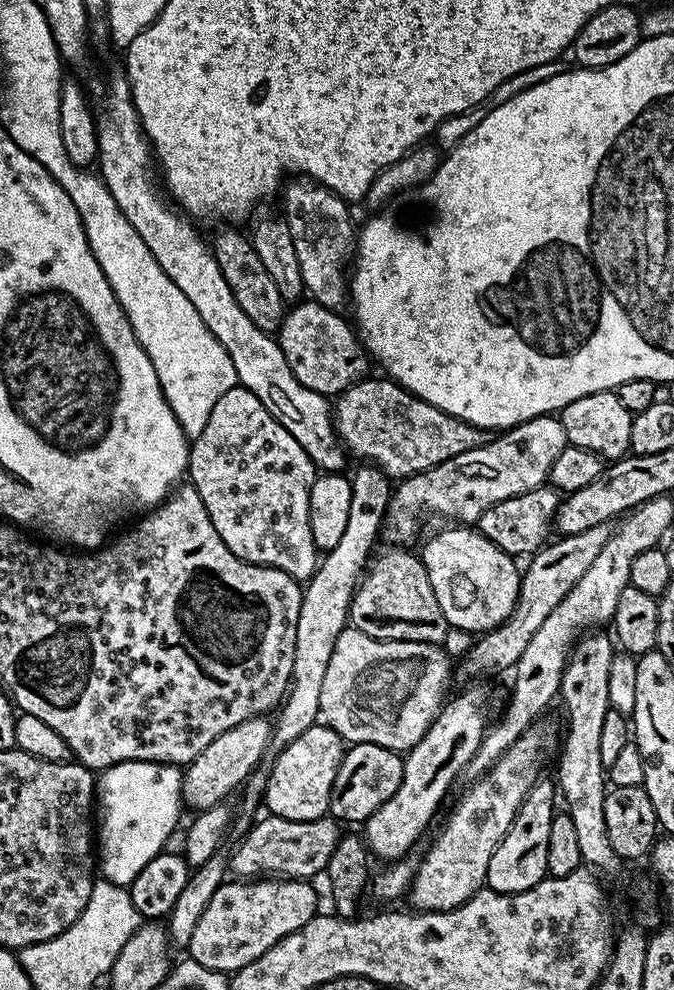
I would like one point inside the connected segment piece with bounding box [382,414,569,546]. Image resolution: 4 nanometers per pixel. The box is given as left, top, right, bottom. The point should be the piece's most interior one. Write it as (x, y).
(521, 459)

